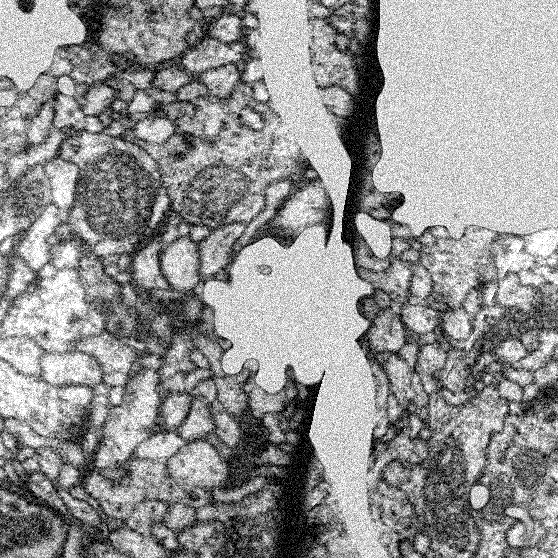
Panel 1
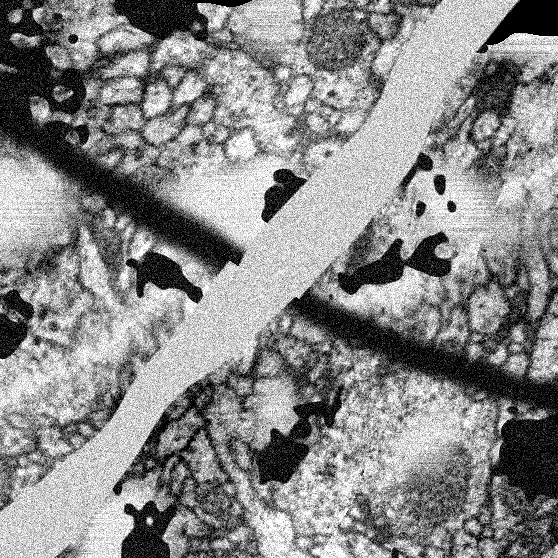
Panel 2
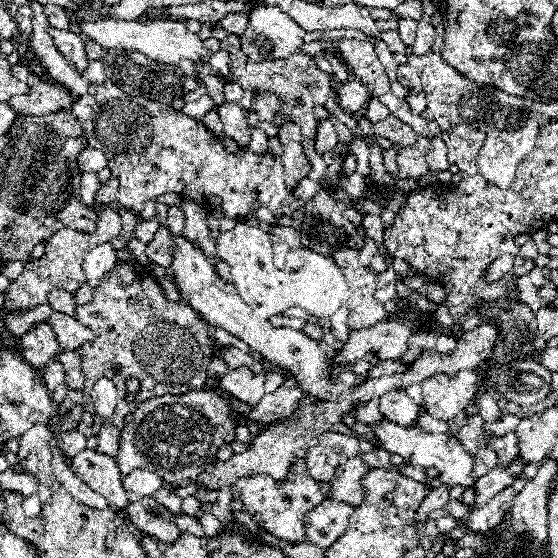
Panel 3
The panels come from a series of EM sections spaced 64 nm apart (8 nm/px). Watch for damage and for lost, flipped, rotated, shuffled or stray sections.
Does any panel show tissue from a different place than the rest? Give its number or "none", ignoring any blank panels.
none

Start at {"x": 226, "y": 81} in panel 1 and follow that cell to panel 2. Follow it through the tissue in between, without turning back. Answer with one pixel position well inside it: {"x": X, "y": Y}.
{"x": 163, "y": 130}

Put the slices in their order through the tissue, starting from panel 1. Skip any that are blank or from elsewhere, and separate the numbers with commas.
1, 3, 2

